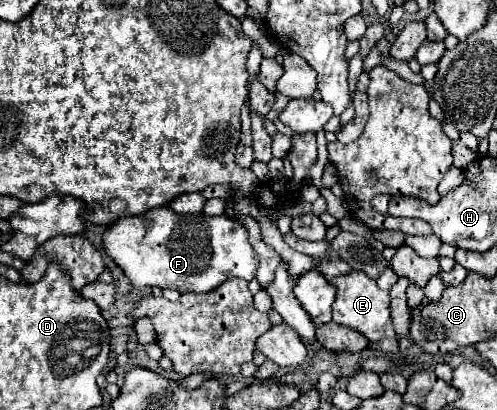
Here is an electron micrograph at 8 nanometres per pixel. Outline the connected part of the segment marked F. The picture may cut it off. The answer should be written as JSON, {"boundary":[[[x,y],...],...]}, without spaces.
{"boundary":[[[154,208],[140,216],[126,216],[112,224],[104,234],[104,248],[108,256],[124,270],[128,280],[142,288],[142,286],[158,286],[158,288],[172,288],[178,292],[208,292],[214,290],[228,278],[244,278],[252,280],[256,276],[258,258],[254,248],[248,242],[246,228],[228,216],[182,216],[174,214],[170,208]]]}

